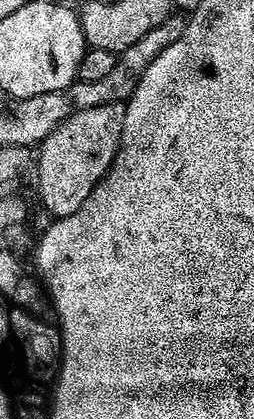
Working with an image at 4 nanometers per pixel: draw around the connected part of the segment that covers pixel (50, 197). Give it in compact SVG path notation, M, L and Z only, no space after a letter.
M115 101L102 103L102 107L77 109L40 142L35 154L34 178L40 201L49 218L74 215L74 211L90 199L94 187L98 187L98 183L108 174L108 168L120 150L122 123L126 119L124 107L125 102Z

